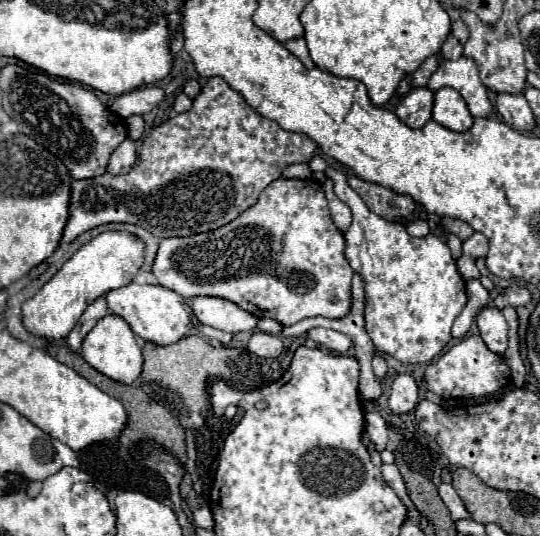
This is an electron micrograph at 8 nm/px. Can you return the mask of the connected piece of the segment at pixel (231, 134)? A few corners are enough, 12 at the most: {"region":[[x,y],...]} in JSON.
{"region":[[221,77],[127,175],[73,181],[61,243],[219,229],[317,145]]}

